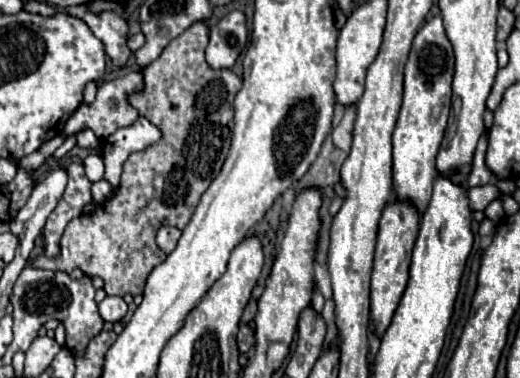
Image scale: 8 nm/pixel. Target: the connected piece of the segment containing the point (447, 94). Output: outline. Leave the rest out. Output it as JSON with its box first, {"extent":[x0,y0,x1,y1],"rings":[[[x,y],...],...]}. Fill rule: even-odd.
{"extent":[393,16,453,212],"rings":[[[433,16],[423,24],[413,40],[405,64],[403,106],[393,132],[393,188],[399,200],[413,202],[419,212],[427,208],[433,180],[437,176],[435,158],[449,118],[453,62],[453,48],[445,34],[443,20],[441,16]]]}

